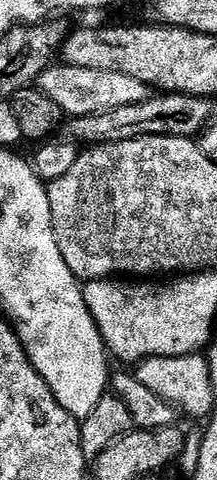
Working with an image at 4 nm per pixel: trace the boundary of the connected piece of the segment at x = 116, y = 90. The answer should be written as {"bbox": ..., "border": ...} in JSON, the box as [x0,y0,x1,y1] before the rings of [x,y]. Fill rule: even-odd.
{"bbox":[37,64,152,119],"border":[[[54,64],[42,72],[37,80],[38,90],[52,102],[57,103],[64,114],[71,119],[89,117],[90,114],[110,113],[123,106],[138,105],[148,100],[152,90],[138,79],[114,71],[90,70],[84,67],[70,67]]]}

